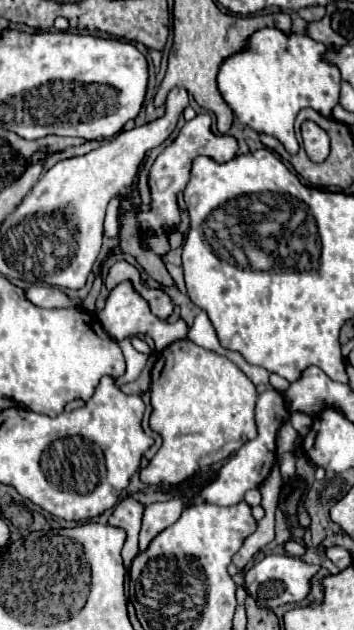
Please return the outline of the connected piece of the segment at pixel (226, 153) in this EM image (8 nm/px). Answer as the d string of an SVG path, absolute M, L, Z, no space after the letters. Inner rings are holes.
M207 113L197 115L195 119L187 121L177 139L167 145L161 155L155 159L151 171L149 171L149 191L151 191L151 209L143 211L137 215L137 227L141 231L143 243L155 251L157 255L165 255L169 247L169 233L177 231L177 225L181 223L181 213L179 213L179 203L177 203L177 193L185 189L191 177L191 165L199 155L211 157L217 163L227 163L233 159L237 153L237 141L229 135L215 135L211 131L211 117Z

